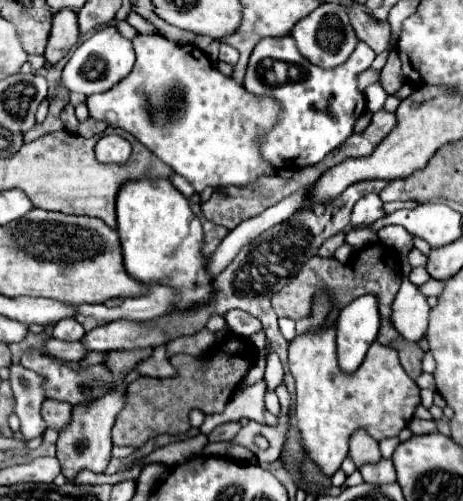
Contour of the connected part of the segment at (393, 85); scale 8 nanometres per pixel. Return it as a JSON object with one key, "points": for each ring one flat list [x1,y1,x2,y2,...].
{"points":[[391,50,389,60,387,60,385,68,381,70,381,84,389,96,393,96,405,84,403,74,401,74,401,60,395,50]]}

